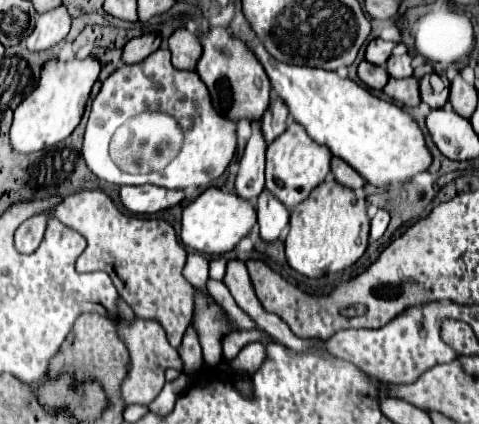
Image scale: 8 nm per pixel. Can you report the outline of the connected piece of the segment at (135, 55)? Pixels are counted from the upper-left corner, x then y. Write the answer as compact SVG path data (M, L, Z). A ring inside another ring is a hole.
M145 34L139 38L133 38L125 44L123 54L121 54L121 62L123 64L137 64L143 62L149 54L153 54L161 44L161 38L157 38L155 34Z

